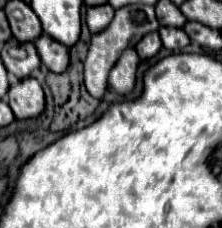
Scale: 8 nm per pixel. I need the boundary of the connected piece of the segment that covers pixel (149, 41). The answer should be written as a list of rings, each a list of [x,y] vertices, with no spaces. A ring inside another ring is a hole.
[[[152,32],[150,36],[144,36],[144,38],[136,44],[136,52],[138,52],[140,60],[148,60],[148,58],[156,56],[160,48],[162,48],[162,42],[160,42],[158,32]]]

